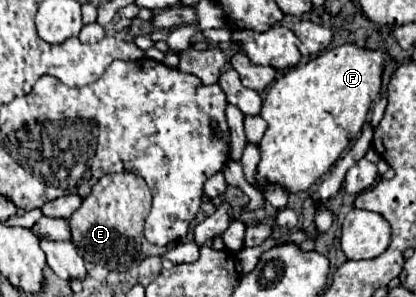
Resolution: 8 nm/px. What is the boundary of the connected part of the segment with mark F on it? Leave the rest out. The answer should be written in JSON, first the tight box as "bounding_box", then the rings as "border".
{"bounding_box":[257,44,393,192],"border":[[[343,44],[341,48],[331,48],[319,54],[305,66],[295,66],[287,70],[271,90],[261,108],[261,116],[267,120],[269,128],[259,144],[261,162],[257,170],[259,184],[283,184],[287,192],[303,192],[313,182],[317,182],[331,166],[341,158],[343,150],[361,134],[367,120],[371,104],[379,98],[383,70],[393,62],[393,58],[383,50],[369,50],[357,44]]]}

